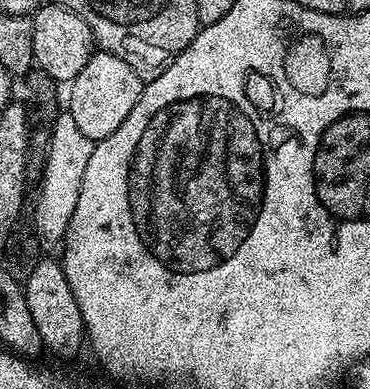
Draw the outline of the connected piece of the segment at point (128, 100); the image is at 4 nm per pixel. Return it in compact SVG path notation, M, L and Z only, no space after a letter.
M97 51L91 59L87 59L87 67L83 67L83 71L79 71L79 75L75 75L75 79L68 86L67 112L71 119L75 119L79 131L83 131L87 139L96 143L107 139L107 135L116 131L119 123L123 123L123 119L131 115L135 103L139 103L142 88L143 83L139 75L135 75L135 71L131 71L131 66L123 63L123 59L104 51Z

